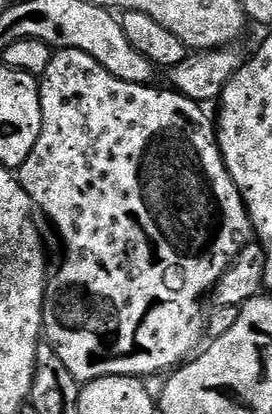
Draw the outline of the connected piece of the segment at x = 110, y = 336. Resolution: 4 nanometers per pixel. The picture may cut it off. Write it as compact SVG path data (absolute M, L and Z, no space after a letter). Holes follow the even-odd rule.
M63 48L54 51L47 70L39 78L39 87L41 129L39 138L35 142L35 150L31 150L27 162L23 162L23 166L19 169L19 179L30 201L38 209L41 207L45 211L46 218L57 227L57 232L65 243L65 257L62 258L61 265L54 272L52 269L51 275L45 282L44 339L53 347L55 354L59 354L63 366L71 370L73 377L82 386L108 376L138 378L150 376L158 371L157 360L161 360L162 366L165 367L161 368L165 370L188 361L206 331L206 317L203 312L201 314L201 308L197 303L210 295L215 282L227 270L232 260L240 254L250 239L248 236L251 236L249 211L245 208L243 198L221 156L214 121L204 112L206 109L200 103L189 100L176 90L164 92L163 89L153 88L154 86L149 84L132 84L115 78L115 74L99 66L99 62L95 62L91 54L83 54L83 50ZM156 315L161 316L161 324L157 324ZM153 332L157 335L157 344L149 341Z

